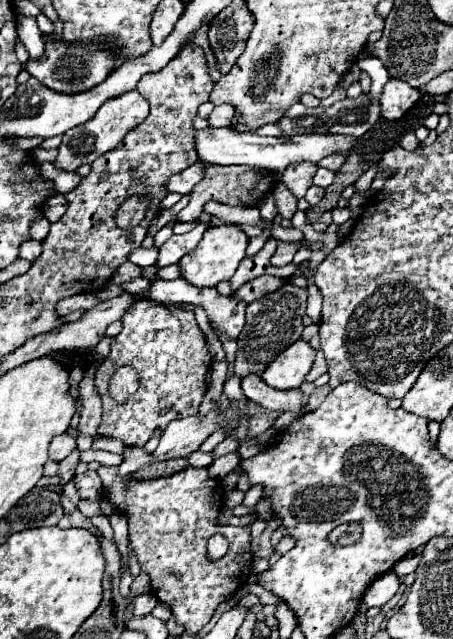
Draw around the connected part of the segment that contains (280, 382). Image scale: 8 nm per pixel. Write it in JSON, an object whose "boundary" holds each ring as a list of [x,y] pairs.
{"boundary":[[[299,339],[291,347],[287,347],[261,375],[261,379],[275,389],[299,389],[311,371],[315,359],[315,349]]]}

